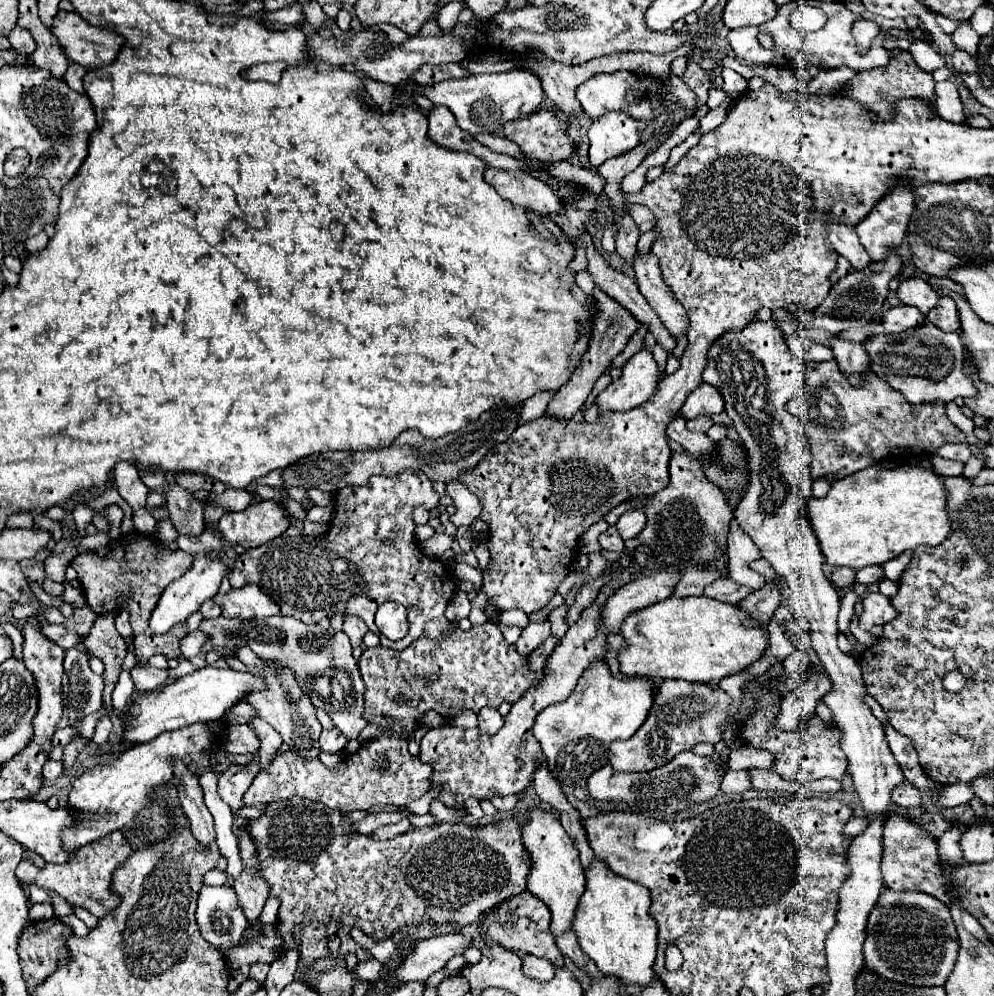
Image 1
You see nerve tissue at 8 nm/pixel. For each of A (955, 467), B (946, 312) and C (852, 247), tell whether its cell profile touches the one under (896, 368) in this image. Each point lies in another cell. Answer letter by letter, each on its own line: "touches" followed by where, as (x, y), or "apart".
A: apart
B: touches (940, 328)
C: apart

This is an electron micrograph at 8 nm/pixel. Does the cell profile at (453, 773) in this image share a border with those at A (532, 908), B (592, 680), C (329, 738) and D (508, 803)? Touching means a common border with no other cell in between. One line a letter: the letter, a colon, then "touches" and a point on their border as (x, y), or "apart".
A: apart
B: touches (553, 704)
C: apart
D: touches (504, 795)

